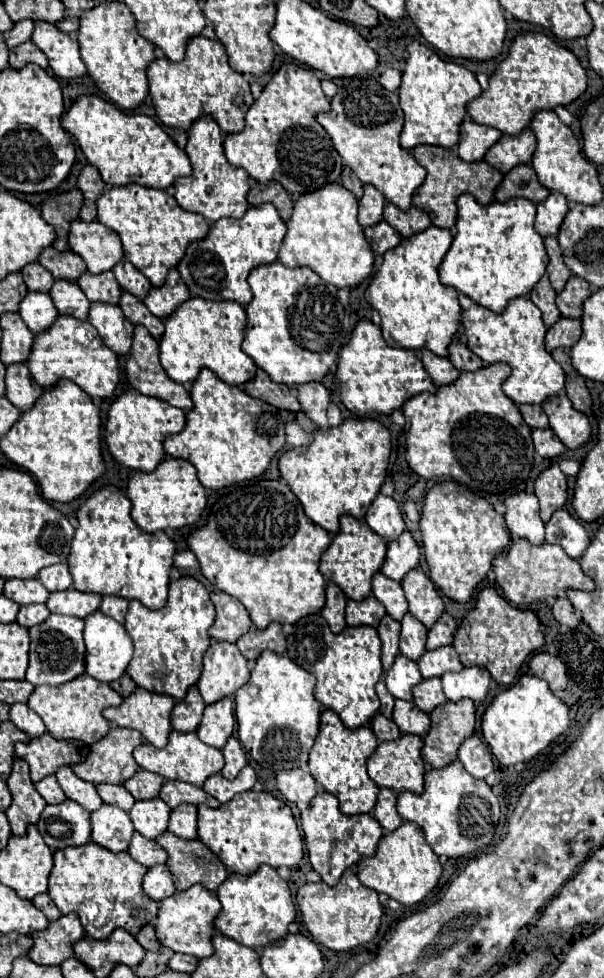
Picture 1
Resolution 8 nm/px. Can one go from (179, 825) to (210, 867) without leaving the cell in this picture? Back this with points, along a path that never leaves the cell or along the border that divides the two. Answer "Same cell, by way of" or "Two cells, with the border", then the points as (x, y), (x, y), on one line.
Two cells, with the border (167, 830), (170, 833), (176, 835), (176, 837), (179, 837), (180, 839), (196, 840), (198, 838)

